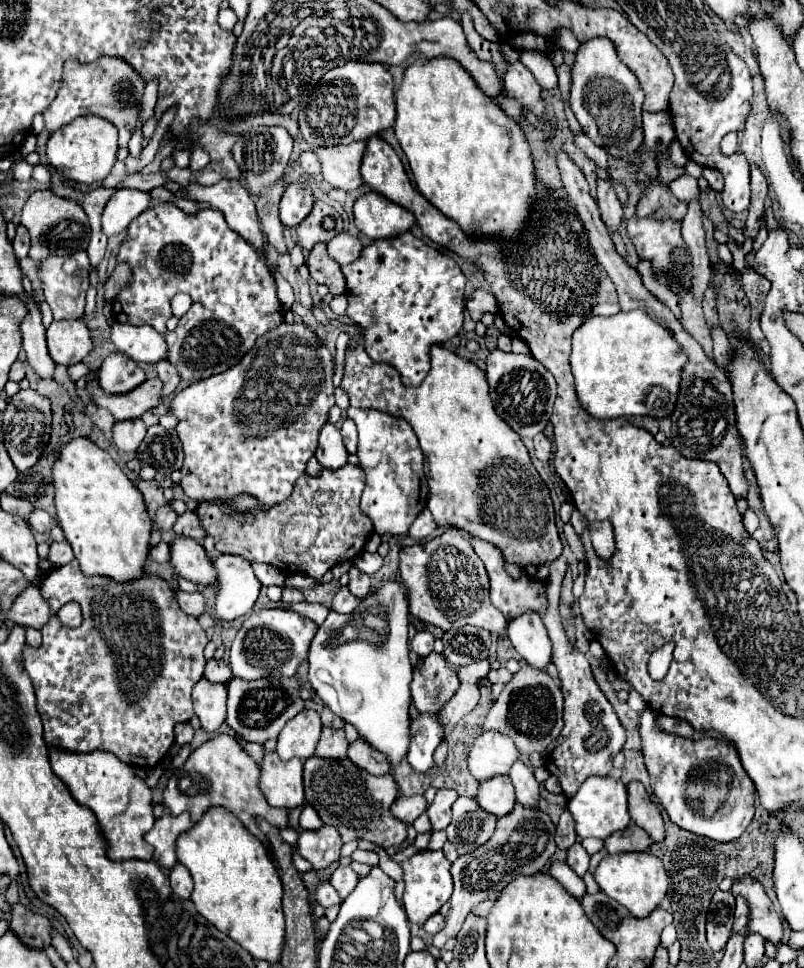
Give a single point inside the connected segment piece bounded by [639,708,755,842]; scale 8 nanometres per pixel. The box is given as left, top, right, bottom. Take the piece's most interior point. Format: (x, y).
(681, 771)

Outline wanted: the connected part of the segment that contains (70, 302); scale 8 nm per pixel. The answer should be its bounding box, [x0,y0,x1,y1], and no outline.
[41,252,89,318]

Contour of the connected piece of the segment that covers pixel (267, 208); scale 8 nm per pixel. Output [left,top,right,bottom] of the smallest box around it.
[255,182,285,252]

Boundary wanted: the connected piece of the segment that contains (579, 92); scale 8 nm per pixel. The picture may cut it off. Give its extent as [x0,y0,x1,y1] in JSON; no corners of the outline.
[571,38,643,176]

